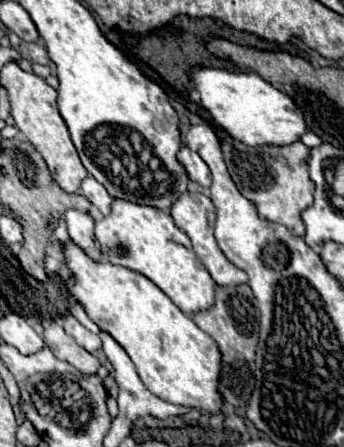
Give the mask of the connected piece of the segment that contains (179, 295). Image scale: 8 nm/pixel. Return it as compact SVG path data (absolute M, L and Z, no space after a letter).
M114 199L110 215L96 221L96 239L102 247L104 261L146 275L182 313L196 313L212 307L216 283L196 257L188 235L176 227L168 209Z

